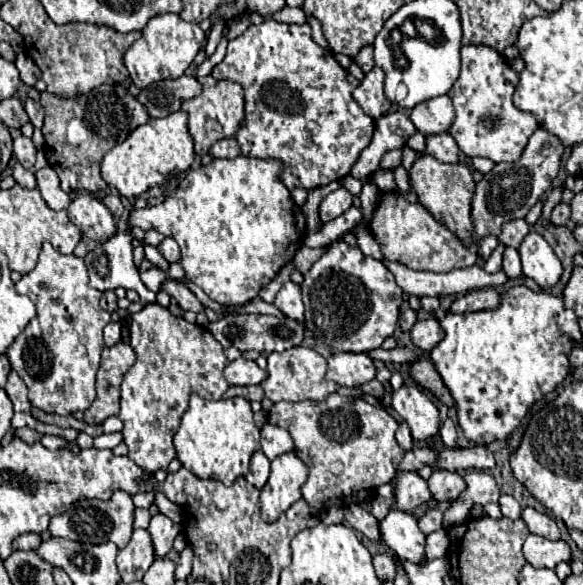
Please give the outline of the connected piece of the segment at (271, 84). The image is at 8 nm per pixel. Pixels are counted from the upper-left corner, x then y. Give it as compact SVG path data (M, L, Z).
M275 20L263 22L259 26L251 24L239 38L231 40L223 62L219 62L211 76L215 80L233 80L245 90L245 120L235 132L241 156L279 160L281 162L281 182L293 188L313 190L341 180L349 174L351 166L359 154L369 146L375 120L369 118L363 108L353 100L353 90L359 80L341 68L329 50L323 50L311 38L309 24L281 24Z

